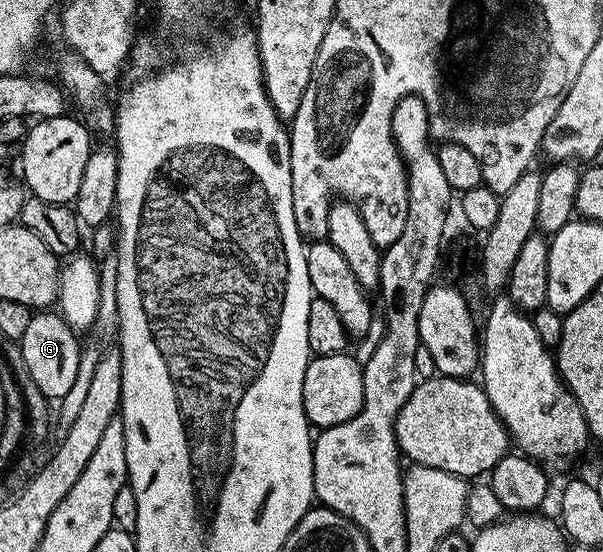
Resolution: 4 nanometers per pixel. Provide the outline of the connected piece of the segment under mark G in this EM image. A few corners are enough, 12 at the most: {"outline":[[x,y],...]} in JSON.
{"outline":[[57,312],[34,313],[19,361],[35,388],[60,400],[83,347]]}

